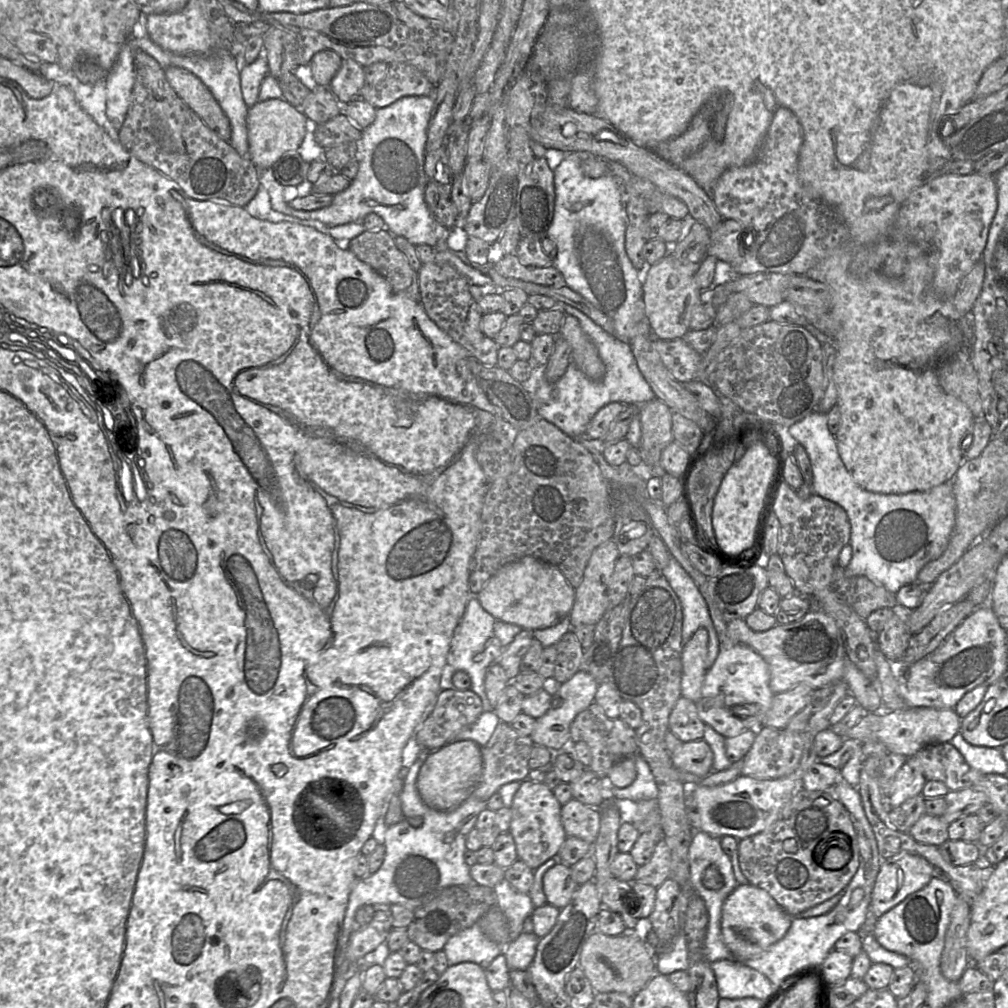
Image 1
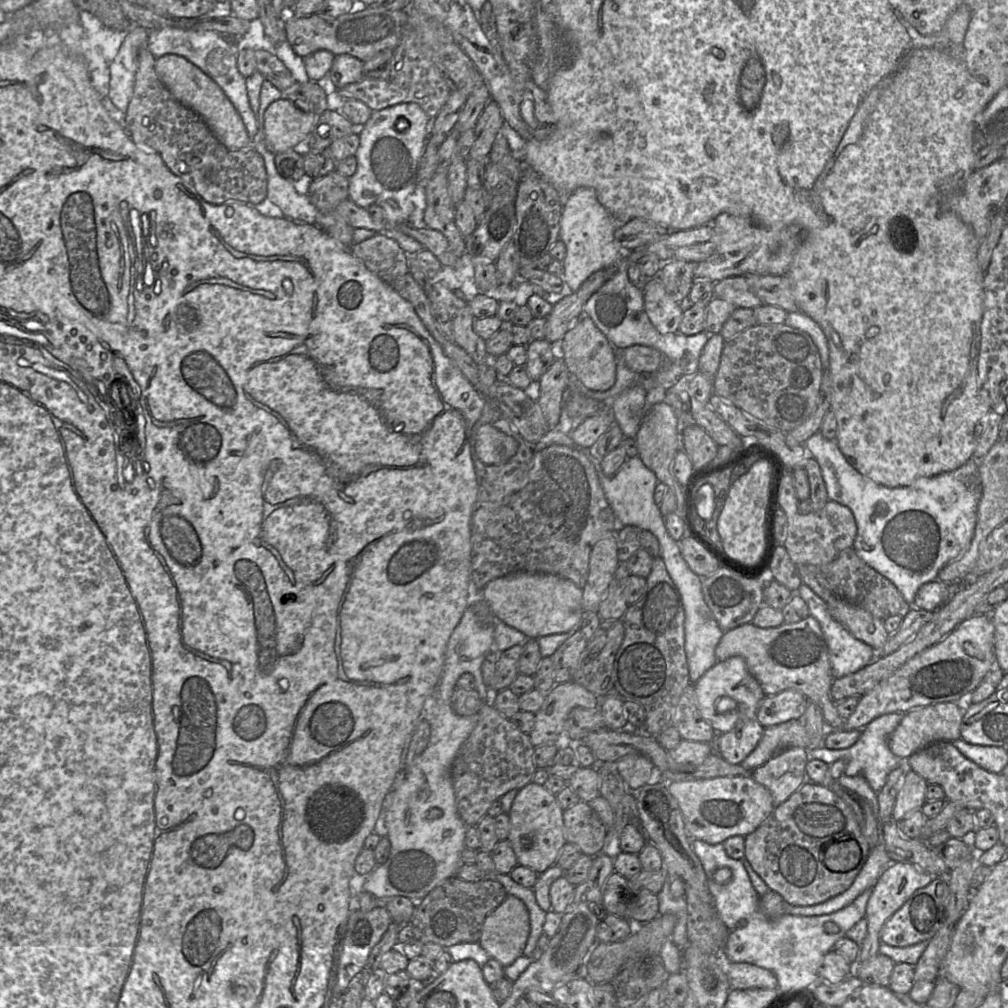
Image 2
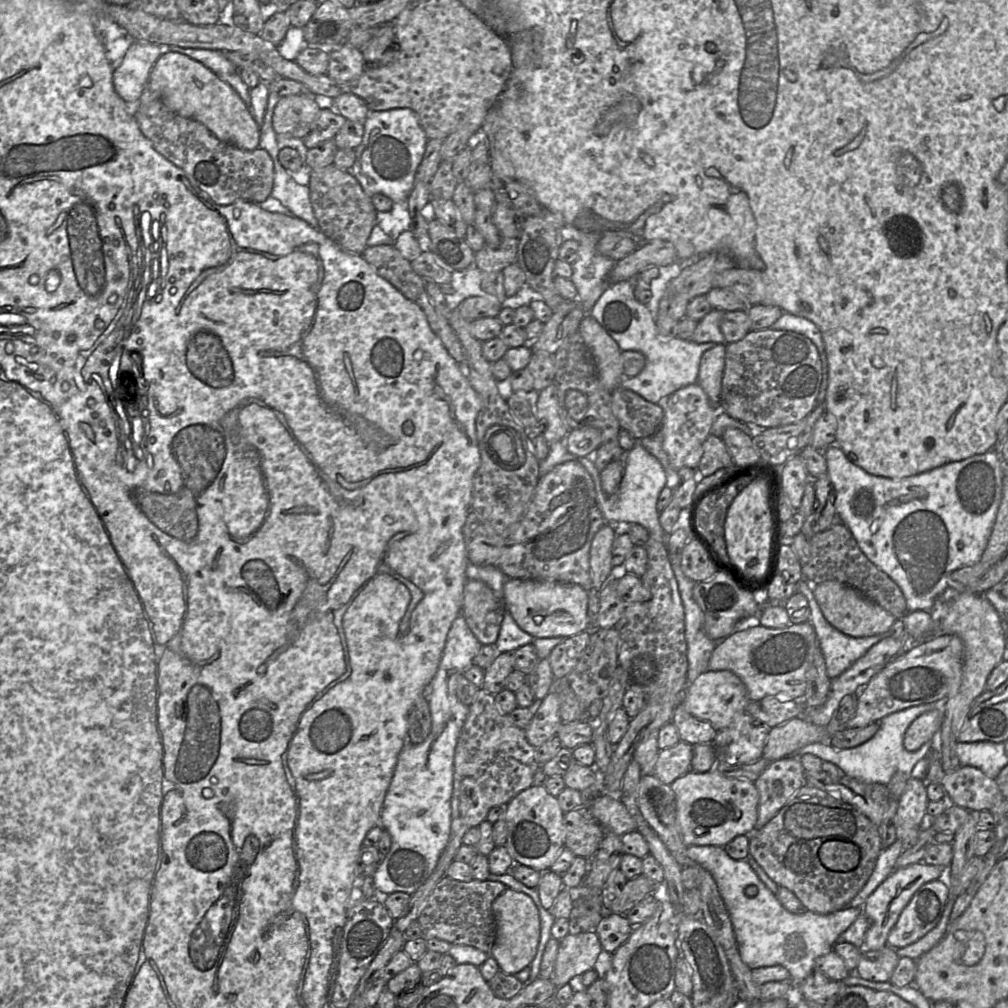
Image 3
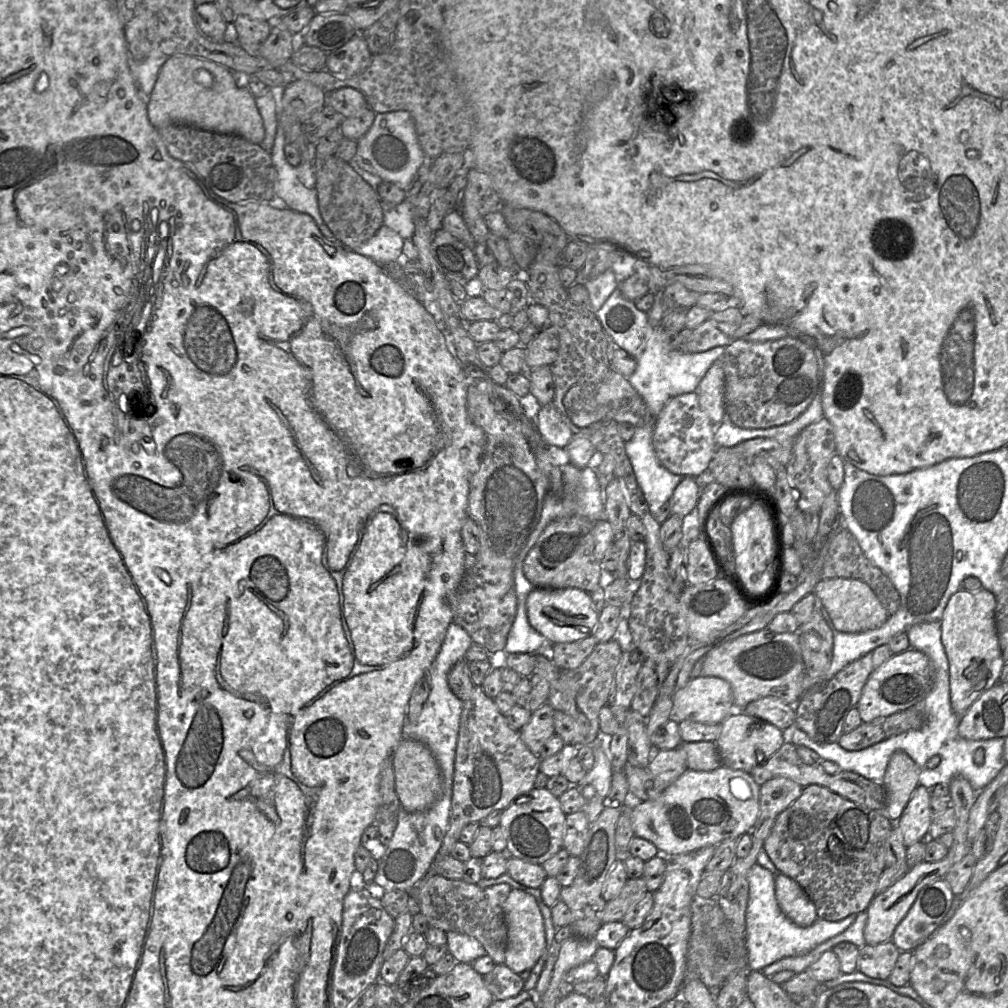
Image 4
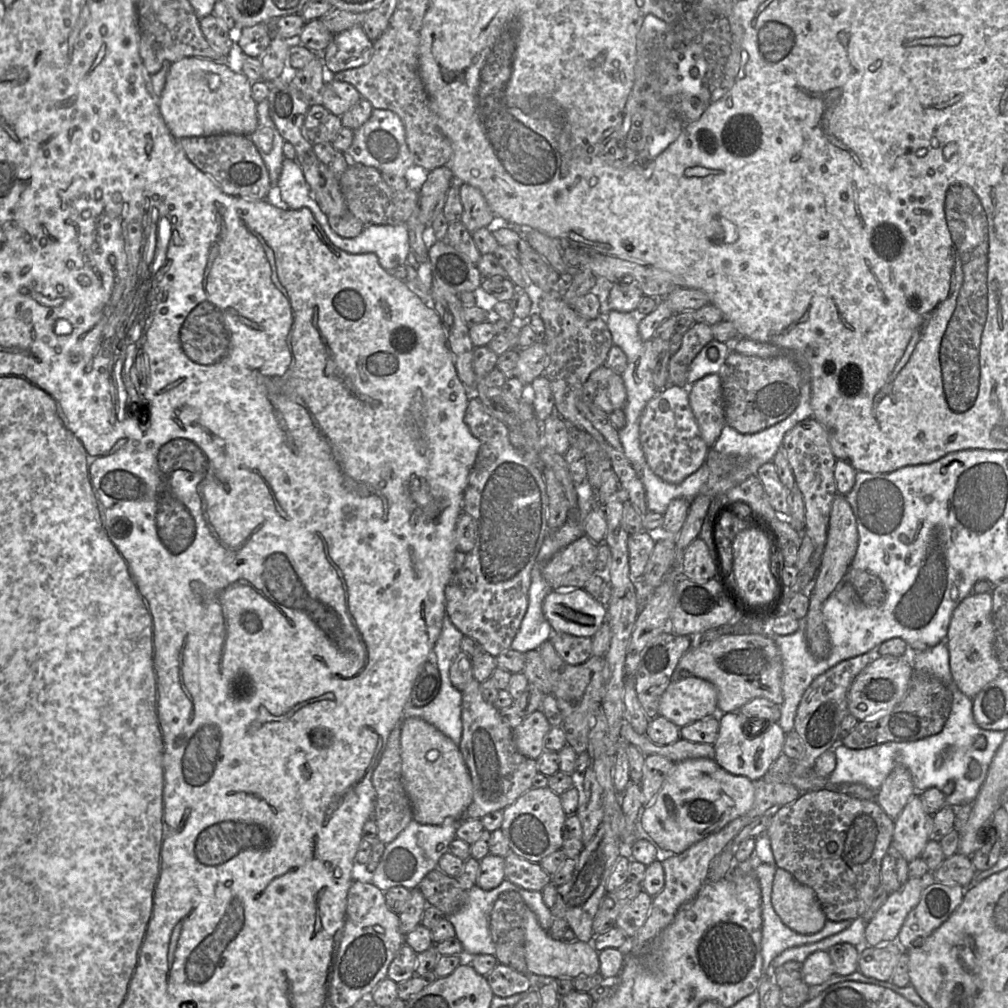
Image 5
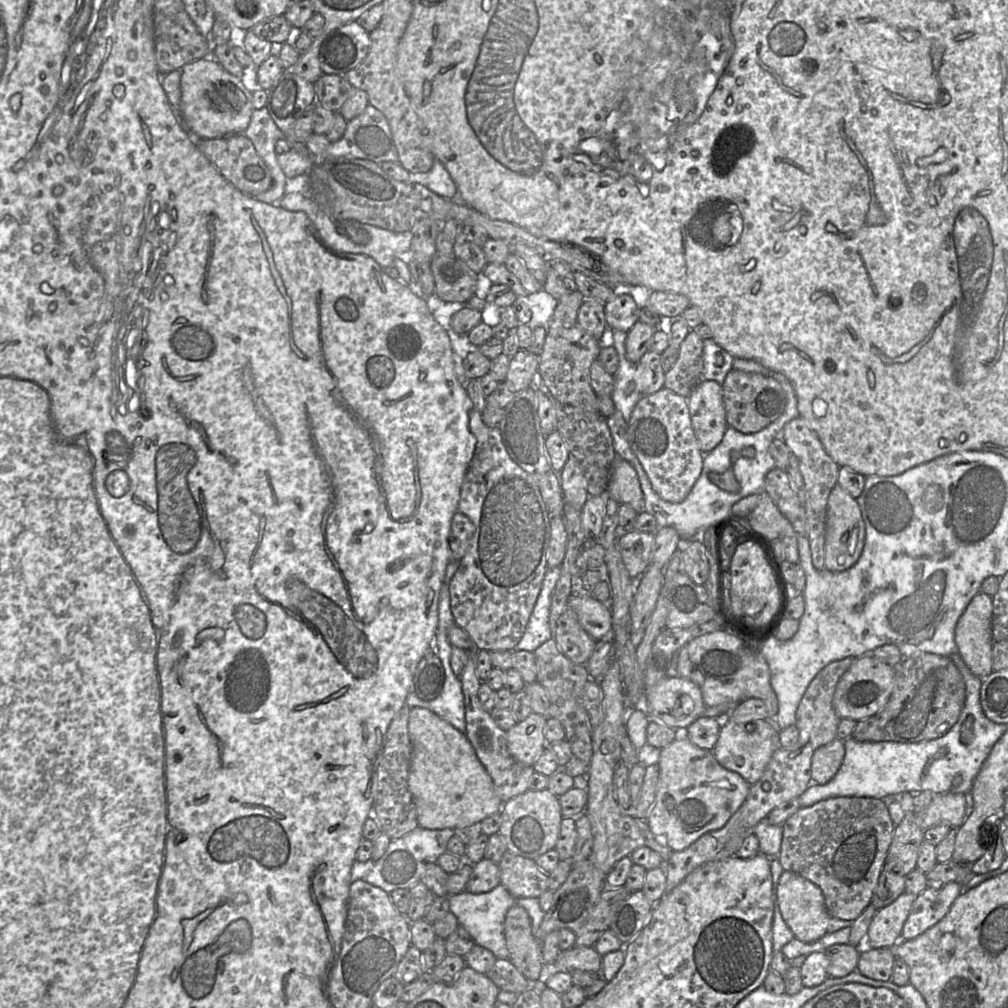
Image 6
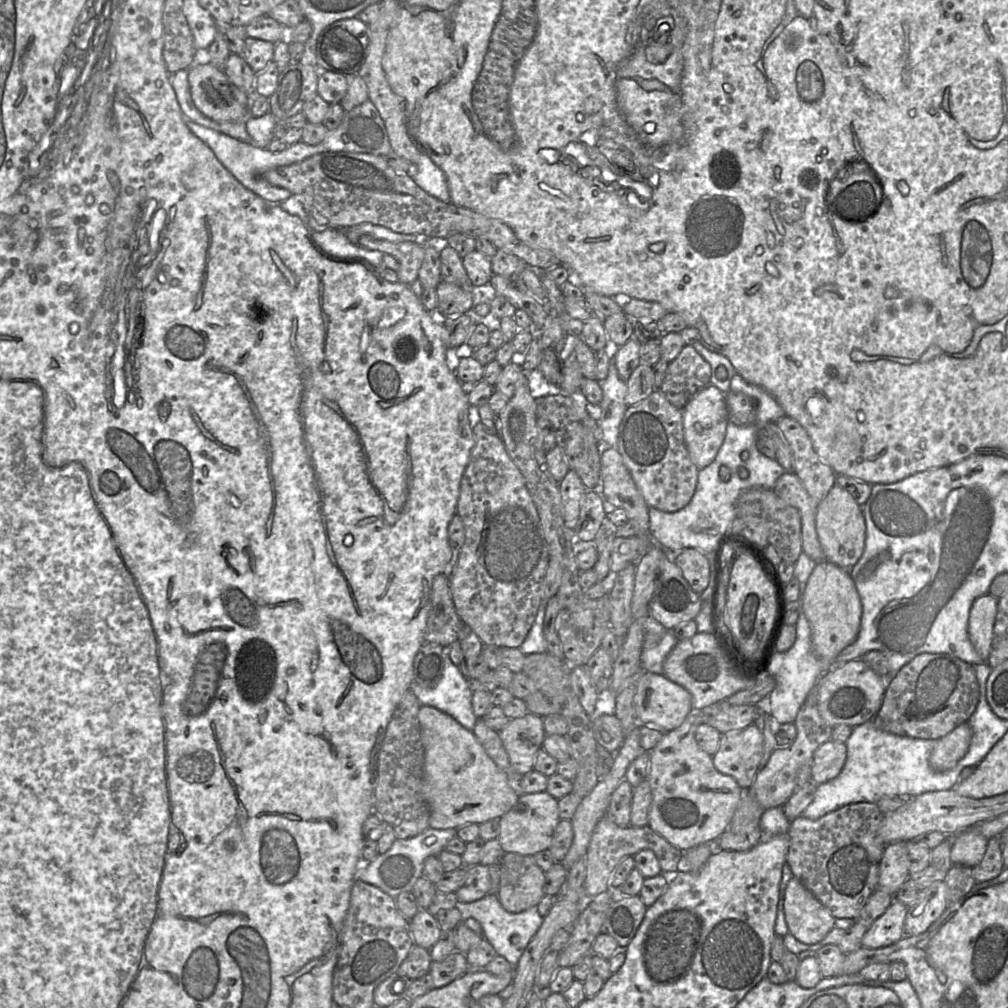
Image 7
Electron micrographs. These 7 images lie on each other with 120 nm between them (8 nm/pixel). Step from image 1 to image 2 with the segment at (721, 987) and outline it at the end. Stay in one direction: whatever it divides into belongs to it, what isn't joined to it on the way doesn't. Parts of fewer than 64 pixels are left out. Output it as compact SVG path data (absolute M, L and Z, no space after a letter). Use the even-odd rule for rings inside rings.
M726 963L726 974L731 989L778 988L778 980L772 971L751 963Z

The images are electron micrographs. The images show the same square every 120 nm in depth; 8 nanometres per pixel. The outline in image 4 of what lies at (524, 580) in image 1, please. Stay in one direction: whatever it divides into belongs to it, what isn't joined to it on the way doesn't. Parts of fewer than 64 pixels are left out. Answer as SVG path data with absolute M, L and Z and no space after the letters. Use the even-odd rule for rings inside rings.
M535 587L527 596L526 609L530 625L551 644L574 642L593 635L599 619L589 592L579 588Z

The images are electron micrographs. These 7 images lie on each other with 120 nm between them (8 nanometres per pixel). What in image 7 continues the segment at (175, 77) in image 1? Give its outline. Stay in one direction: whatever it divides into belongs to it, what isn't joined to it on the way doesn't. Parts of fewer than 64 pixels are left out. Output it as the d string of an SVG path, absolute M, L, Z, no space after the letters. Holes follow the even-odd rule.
M208 63L187 70L192 101L204 116L217 122L246 119L253 95L234 85L223 69Z

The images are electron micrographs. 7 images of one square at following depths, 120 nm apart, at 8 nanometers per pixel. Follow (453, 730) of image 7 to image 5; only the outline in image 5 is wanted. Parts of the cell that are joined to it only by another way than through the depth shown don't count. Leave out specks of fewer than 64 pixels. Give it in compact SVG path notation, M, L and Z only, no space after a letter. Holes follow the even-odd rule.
M419 717L403 719L401 777L410 800L413 819L421 824L440 825L447 818L461 819L473 798L471 776L459 746Z

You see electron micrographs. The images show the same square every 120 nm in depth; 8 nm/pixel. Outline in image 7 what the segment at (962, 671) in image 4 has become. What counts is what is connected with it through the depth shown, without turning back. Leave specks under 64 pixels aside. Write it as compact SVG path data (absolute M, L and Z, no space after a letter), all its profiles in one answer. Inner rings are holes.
M986 594L972 604L968 618L968 636L975 650L986 661L990 655L998 599Z

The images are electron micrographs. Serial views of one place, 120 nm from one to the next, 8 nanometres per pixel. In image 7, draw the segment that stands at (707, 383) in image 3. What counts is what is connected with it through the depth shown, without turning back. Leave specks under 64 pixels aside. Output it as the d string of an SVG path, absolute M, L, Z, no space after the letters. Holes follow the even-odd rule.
M708 385L698 391L683 408L684 441L689 456L701 470L711 464L723 444L728 424L726 395L716 386Z

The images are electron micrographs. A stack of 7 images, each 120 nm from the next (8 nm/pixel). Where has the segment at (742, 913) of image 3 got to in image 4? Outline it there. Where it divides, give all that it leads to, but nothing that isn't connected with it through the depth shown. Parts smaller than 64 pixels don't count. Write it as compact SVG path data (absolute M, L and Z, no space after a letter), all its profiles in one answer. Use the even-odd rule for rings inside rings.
M755 863L748 872L749 898L745 915L745 934L744 943L747 955L747 968L749 971L762 971L766 966L785 957L804 954L819 944L841 934L854 921L856 915L850 915L837 922L817 919L812 925L800 927L791 922L781 911L775 896L775 875L769 870Z

